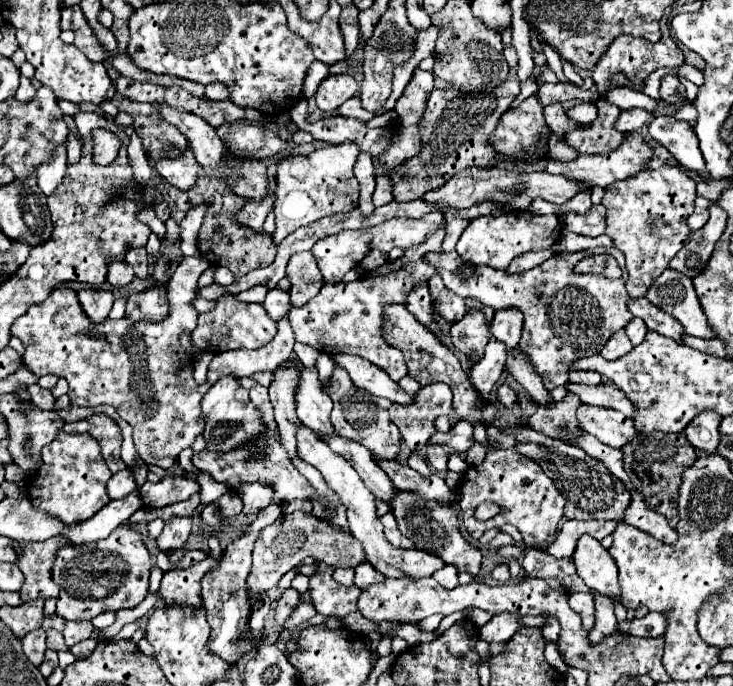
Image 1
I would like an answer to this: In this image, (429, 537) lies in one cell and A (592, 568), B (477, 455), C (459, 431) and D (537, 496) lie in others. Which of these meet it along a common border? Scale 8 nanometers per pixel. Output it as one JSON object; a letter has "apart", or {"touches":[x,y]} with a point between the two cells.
{"A":"apart","B":"apart","C":"apart","D":{"touches":[458,513]}}

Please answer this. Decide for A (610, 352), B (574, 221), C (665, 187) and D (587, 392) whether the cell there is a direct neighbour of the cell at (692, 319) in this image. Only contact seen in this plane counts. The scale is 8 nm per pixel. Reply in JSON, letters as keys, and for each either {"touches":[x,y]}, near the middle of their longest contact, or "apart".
{"A":"apart","B":"apart","C":{"touches":[654,279]},"D":"apart"}

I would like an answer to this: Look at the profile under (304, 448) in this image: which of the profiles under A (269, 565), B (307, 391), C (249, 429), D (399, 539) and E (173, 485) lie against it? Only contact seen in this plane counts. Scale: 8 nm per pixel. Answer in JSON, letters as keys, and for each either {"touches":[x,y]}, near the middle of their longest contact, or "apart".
{"A":{"touches":[360,543]},"B":{"touches":[312,430]},"C":"apart","D":{"touches":[388,540]},"E":"apart"}

